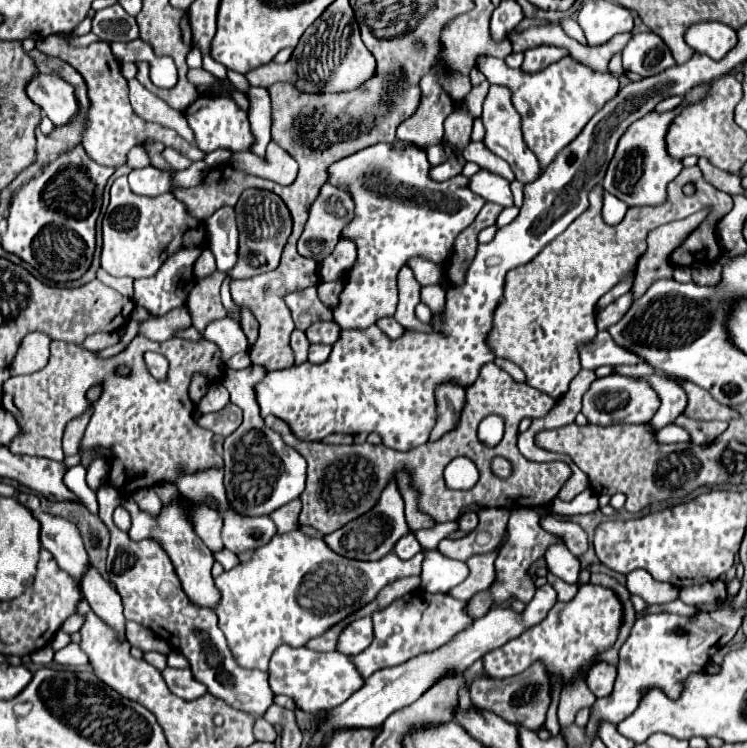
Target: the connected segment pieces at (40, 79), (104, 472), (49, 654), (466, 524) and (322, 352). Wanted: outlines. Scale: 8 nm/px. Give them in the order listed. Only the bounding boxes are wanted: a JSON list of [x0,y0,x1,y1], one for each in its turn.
[[27,74,77,126],[86,458,109,491],[31,646,53,666],[459,512,479,532],[309,344,331,364]]

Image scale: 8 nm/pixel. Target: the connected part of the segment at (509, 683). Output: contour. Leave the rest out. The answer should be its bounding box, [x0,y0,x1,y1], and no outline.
[471,662,551,730]

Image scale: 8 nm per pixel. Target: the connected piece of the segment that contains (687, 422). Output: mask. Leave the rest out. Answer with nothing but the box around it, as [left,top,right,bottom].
[675,414,727,444]

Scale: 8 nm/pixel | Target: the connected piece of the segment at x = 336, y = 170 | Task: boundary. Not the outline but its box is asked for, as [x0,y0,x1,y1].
[327,144,485,328]

